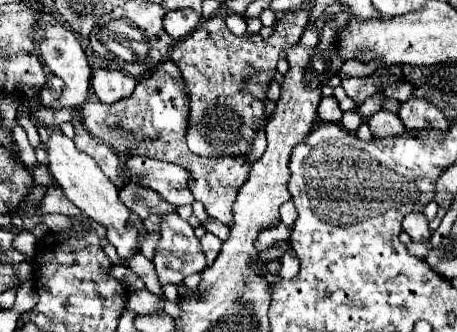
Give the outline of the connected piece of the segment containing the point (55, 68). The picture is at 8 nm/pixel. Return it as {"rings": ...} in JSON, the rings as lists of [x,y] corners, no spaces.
{"rings":[[[48,23],[48,25],[44,25],[38,31],[36,47],[38,47],[38,53],[40,53],[42,61],[44,61],[44,65],[54,75],[58,75],[64,81],[64,91],[62,91],[62,95],[58,99],[57,107],[68,107],[68,109],[72,109],[72,107],[84,105],[86,103],[86,97],[88,97],[88,91],[90,91],[90,75],[92,75],[92,69],[88,67],[88,61],[86,61],[86,55],[84,55],[84,49],[82,49],[78,37],[68,27],[64,27],[64,25]]]}

